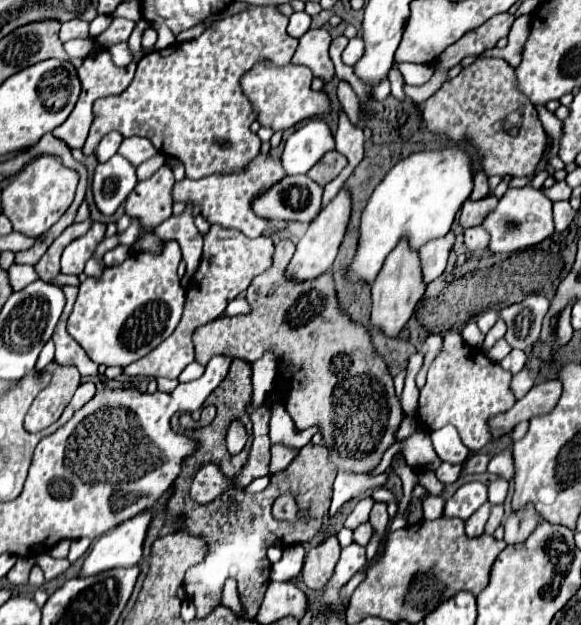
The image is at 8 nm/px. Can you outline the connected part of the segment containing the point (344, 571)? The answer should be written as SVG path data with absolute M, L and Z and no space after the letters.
M350 543L348 547L344 547L342 555L340 555L340 561L336 565L334 577L326 585L320 603L332 603L336 607L338 605L338 591L340 591L340 587L346 585L348 579L354 573L358 573L360 569L364 569L366 565L368 565L368 561L366 561L366 547L362 547L358 543Z

